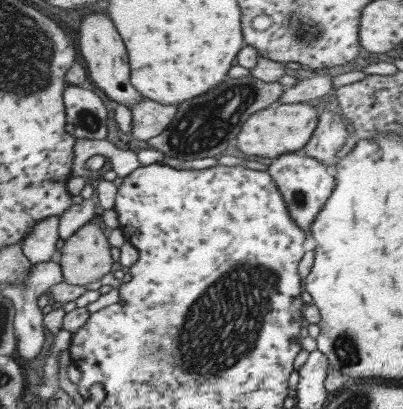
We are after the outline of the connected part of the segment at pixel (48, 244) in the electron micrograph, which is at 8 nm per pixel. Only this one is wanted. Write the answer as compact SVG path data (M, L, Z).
M57 216L37 220L20 243L22 254L30 264L49 262L56 257L56 251L59 251L55 247L57 238Z

